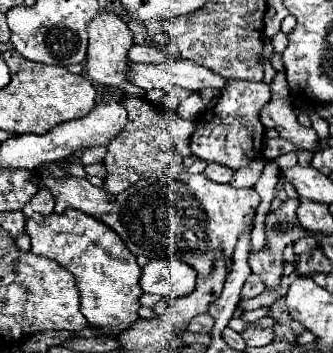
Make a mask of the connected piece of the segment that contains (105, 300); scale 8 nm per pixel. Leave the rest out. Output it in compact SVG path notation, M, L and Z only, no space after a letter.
M68 209L64 215L52 213L48 217L34 213L26 221L26 233L32 239L30 251L34 255L56 261L76 277L80 311L90 327L98 329L102 335L116 337L140 319L140 267L124 241L108 225L82 211Z

